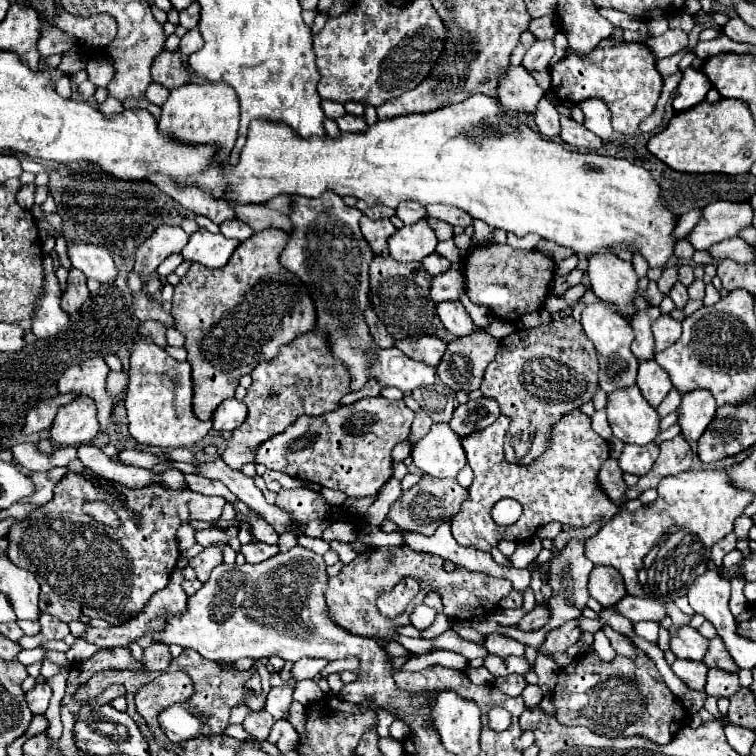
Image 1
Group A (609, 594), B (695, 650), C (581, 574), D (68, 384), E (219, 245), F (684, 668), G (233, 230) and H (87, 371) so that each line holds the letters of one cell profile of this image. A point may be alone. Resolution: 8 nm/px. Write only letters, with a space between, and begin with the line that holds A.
A
B
C
D H
E
F
G

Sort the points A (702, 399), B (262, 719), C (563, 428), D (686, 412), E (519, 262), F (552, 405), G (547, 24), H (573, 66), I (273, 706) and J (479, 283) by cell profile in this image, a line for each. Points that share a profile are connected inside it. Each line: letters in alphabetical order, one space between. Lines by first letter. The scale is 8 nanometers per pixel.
A D
B
C
E J
F
G
H
I

